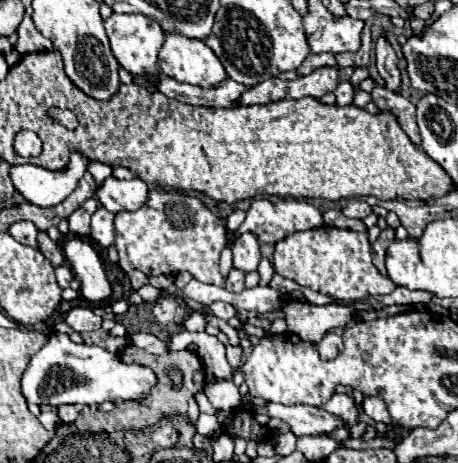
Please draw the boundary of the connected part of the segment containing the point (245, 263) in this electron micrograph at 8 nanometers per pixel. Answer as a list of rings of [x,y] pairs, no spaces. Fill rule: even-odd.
[[[246,232],[232,246],[232,266],[236,270],[244,270],[248,274],[258,268],[258,262],[260,262],[258,240],[254,234]]]

